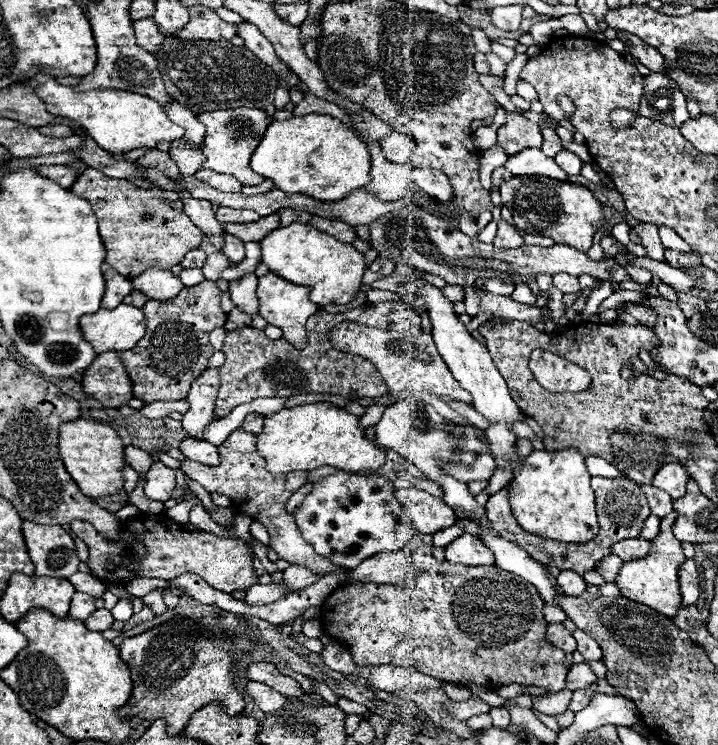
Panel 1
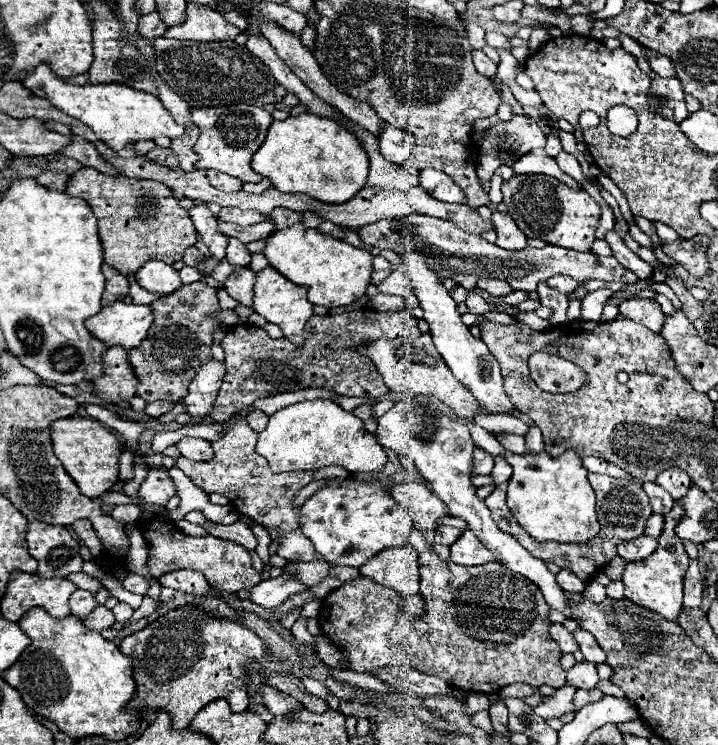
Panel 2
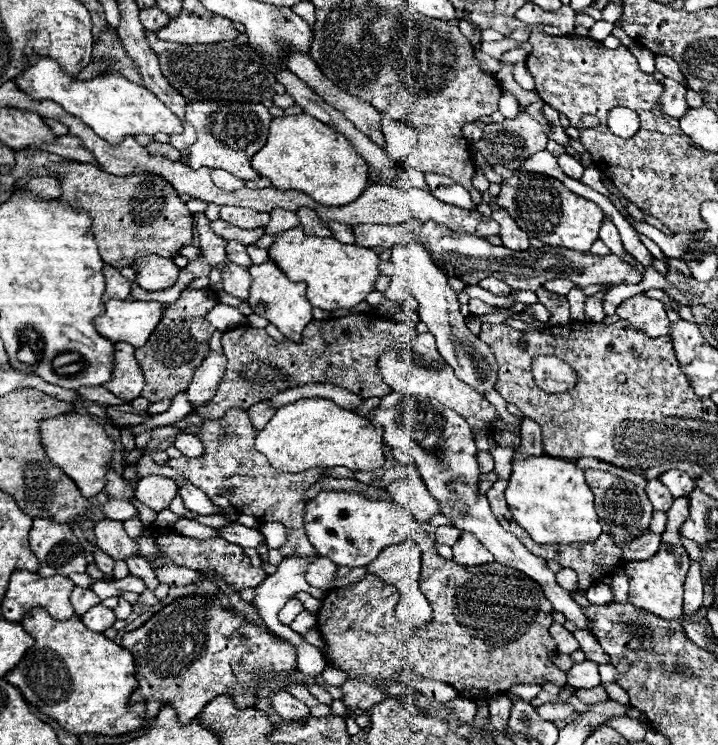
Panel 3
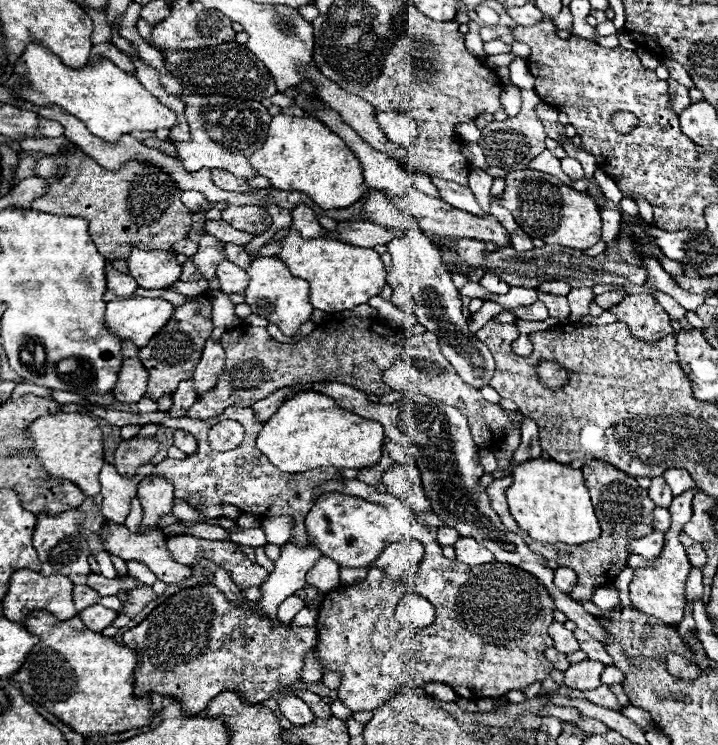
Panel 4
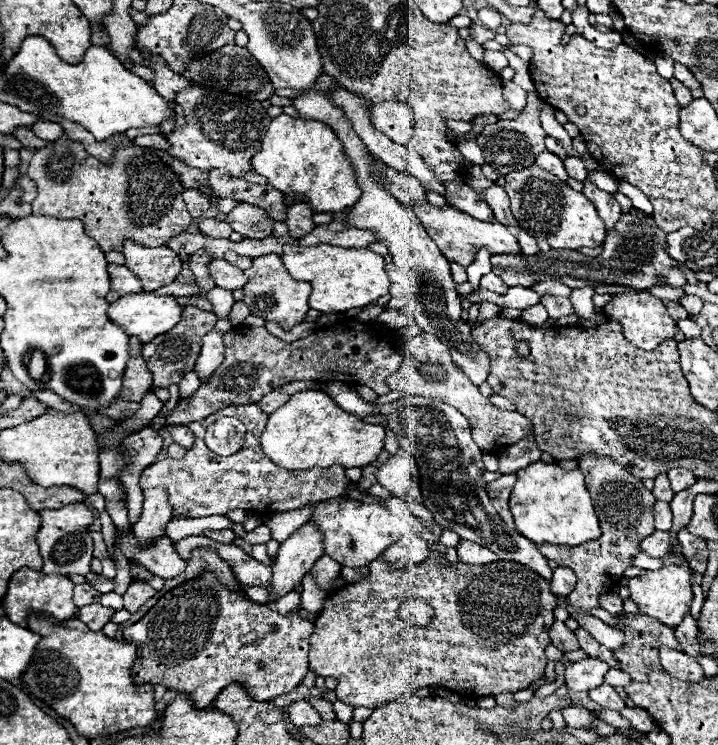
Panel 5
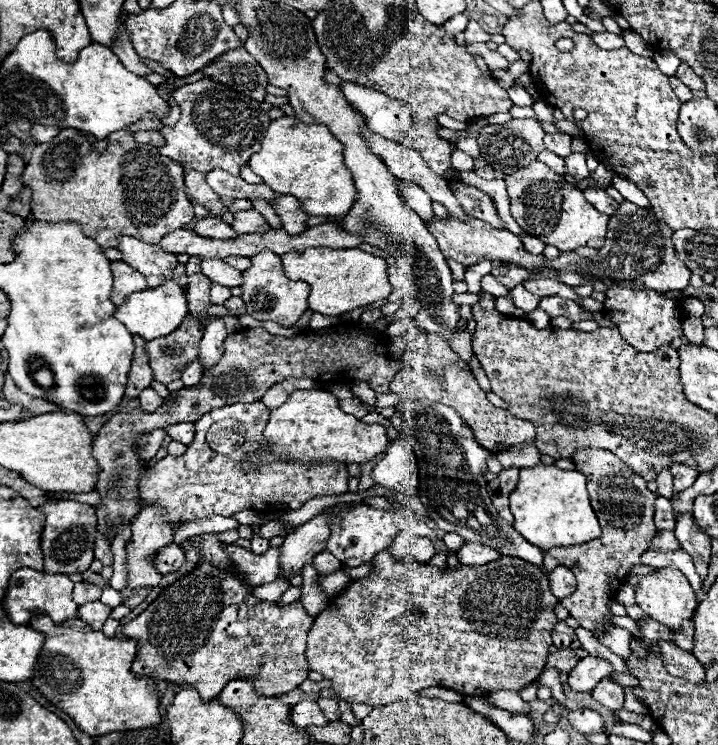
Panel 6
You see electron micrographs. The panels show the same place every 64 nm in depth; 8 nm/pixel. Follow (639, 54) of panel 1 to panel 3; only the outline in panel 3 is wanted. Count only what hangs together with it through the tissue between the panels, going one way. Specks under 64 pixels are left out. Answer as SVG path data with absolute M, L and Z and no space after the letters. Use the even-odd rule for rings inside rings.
M656 56L656 70L662 72L666 78L676 78L676 82L684 82L686 84L684 74L680 72L680 66L668 56Z

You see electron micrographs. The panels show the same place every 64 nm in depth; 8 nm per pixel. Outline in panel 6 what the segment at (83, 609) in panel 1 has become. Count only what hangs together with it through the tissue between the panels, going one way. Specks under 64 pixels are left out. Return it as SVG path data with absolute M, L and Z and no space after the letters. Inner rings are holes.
M78 582L74 586L74 602L76 604L86 604L86 602L94 602L100 600L102 588L96 584L88 584L88 582Z

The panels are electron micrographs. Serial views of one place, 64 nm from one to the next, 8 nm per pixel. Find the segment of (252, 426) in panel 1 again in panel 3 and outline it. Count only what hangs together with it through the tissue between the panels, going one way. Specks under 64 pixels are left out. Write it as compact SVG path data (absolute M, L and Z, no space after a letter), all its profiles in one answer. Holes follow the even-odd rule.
M262 400L262 402L254 404L248 412L250 412L252 424L254 424L258 430L262 430L262 428L266 426L266 422L272 418L272 414L276 414L276 410L270 406L270 400Z

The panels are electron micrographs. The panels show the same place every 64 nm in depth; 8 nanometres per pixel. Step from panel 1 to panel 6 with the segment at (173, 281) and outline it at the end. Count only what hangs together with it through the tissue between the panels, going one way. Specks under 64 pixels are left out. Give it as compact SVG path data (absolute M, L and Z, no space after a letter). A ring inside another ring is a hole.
M120 236L118 250L124 262L148 278L148 288L158 286L166 278L172 278L172 272L178 264L174 254L164 252L156 244L140 242L132 236Z

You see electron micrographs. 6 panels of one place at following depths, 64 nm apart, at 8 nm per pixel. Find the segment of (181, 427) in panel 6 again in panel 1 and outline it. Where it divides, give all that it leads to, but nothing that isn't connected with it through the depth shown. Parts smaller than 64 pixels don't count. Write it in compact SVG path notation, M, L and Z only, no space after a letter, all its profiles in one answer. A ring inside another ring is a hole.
M184 438L178 448L188 460L194 460L194 462L200 462L200 464L208 464L208 466L216 466L216 462L220 462L216 446L206 442L206 440Z

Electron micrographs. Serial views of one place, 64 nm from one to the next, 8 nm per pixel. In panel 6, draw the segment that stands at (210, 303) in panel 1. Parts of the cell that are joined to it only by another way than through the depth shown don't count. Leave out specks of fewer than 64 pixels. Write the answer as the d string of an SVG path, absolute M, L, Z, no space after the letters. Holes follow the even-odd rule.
M188 314L178 330L148 342L146 348L150 356L150 366L154 370L154 380L168 384L180 378L182 370L198 358L198 344L204 334L206 322L208 320L198 322Z

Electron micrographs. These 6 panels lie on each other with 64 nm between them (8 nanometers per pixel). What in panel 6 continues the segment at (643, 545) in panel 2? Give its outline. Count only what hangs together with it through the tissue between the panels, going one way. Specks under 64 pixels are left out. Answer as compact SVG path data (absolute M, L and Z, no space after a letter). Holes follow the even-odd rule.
M658 532L652 542L650 542L650 548L662 548L662 550L680 550L680 542L676 540L674 532Z

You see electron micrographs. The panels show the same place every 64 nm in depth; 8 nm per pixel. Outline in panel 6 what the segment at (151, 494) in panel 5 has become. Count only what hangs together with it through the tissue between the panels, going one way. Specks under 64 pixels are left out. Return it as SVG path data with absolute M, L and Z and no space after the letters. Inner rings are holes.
M144 506L142 508L142 512L136 516L136 520L130 524L130 528L132 528L132 538L130 538L130 542L126 542L126 570L128 570L128 582L126 582L126 586L122 588L122 600L126 600L126 598L130 598L136 590L140 590L140 588L146 588L146 586L156 586L158 582L160 582L160 572L156 570L156 566L154 566L154 554L158 554L164 546L168 546L168 544L172 544L174 542L174 538L172 538L172 534L174 534L174 530L172 530L172 526L166 522L166 518L164 518L164 510L158 510L158 508L154 508L154 506Z

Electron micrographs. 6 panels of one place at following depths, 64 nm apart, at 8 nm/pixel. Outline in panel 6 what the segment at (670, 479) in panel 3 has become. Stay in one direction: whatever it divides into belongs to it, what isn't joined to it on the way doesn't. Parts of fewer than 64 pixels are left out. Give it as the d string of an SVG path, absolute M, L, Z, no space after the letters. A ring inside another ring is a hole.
M674 464L670 470L674 474L674 490L676 492L686 490L698 478L698 470L692 468L692 466L688 466L688 464Z

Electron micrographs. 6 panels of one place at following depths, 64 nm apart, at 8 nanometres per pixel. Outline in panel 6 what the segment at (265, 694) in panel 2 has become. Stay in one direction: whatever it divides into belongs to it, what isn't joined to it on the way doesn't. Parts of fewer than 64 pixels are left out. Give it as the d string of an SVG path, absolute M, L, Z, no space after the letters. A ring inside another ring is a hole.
M302 700L292 706L292 722L300 728L308 726L326 726L328 720L320 706L316 706L316 700Z

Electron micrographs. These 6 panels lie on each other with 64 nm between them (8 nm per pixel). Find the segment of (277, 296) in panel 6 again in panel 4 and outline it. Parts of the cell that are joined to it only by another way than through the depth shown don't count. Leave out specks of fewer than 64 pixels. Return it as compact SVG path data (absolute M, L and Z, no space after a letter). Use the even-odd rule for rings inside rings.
M276 256L266 258L254 258L252 266L246 270L250 274L250 284L246 288L246 304L252 308L252 314L266 318L268 322L276 324L286 336L294 336L298 328L310 320L312 304L308 302L310 284L306 280L294 278L282 260Z

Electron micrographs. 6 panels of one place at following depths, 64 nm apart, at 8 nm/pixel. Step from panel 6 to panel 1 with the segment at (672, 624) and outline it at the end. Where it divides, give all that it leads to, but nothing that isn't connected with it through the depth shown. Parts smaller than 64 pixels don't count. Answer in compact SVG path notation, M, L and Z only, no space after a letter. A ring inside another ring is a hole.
M676 512L662 518L660 534L652 540L652 550L648 552L648 556L640 558L640 560L624 562L624 566L620 568L618 578L616 578L616 584L618 584L624 598L634 600L638 604L644 604L644 606L648 606L648 608L652 608L652 610L656 610L668 618L674 618L674 614L682 606L678 572L680 572L680 566L686 562L680 540L676 540L672 534L672 522L674 520L676 520Z

